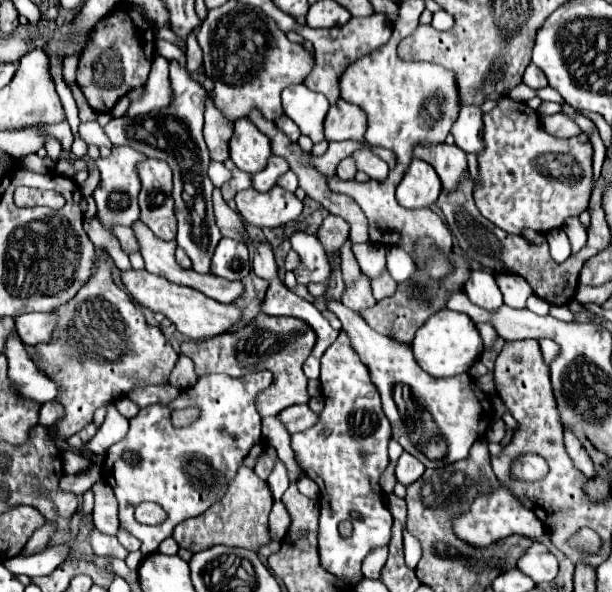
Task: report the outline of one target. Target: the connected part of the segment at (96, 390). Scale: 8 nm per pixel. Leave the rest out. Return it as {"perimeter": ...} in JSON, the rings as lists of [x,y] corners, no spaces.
{"perimeter":[[[107,258],[105,262],[101,262],[99,270],[89,278],[89,282],[77,292],[77,296],[69,300],[65,306],[61,306],[61,310],[55,310],[59,314],[57,338],[49,344],[35,346],[37,354],[41,354],[39,370],[61,386],[61,394],[57,396],[57,400],[65,408],[65,418],[59,422],[61,438],[69,438],[75,432],[79,432],[83,426],[87,426],[93,420],[93,412],[105,402],[119,400],[121,396],[125,396],[129,390],[137,386],[165,384],[179,356],[165,340],[159,326],[147,324],[141,306],[135,304],[125,290],[115,286],[109,266],[111,266],[111,260]]]}

